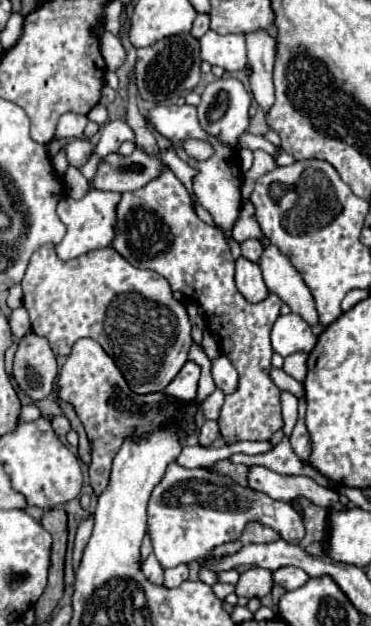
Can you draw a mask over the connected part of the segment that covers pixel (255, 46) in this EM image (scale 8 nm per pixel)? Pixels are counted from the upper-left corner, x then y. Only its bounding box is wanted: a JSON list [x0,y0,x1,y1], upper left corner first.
[245,30,275,112]

